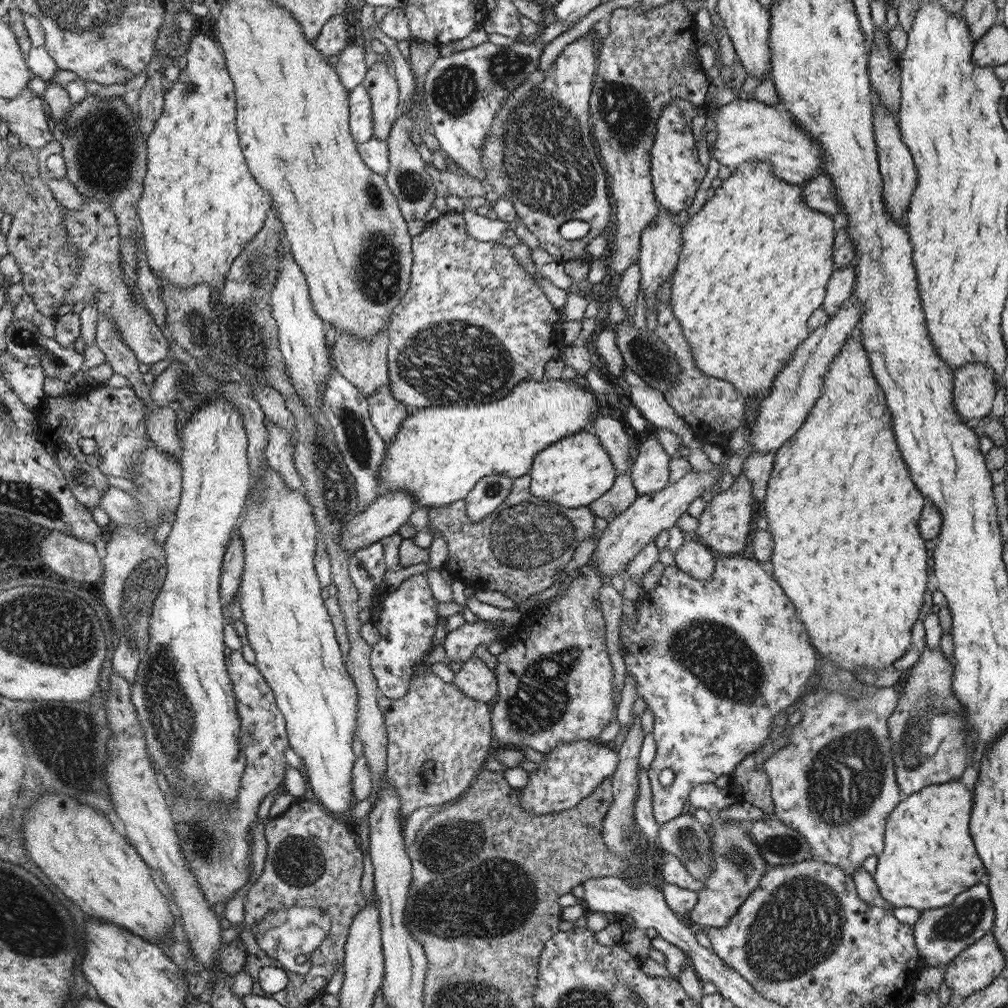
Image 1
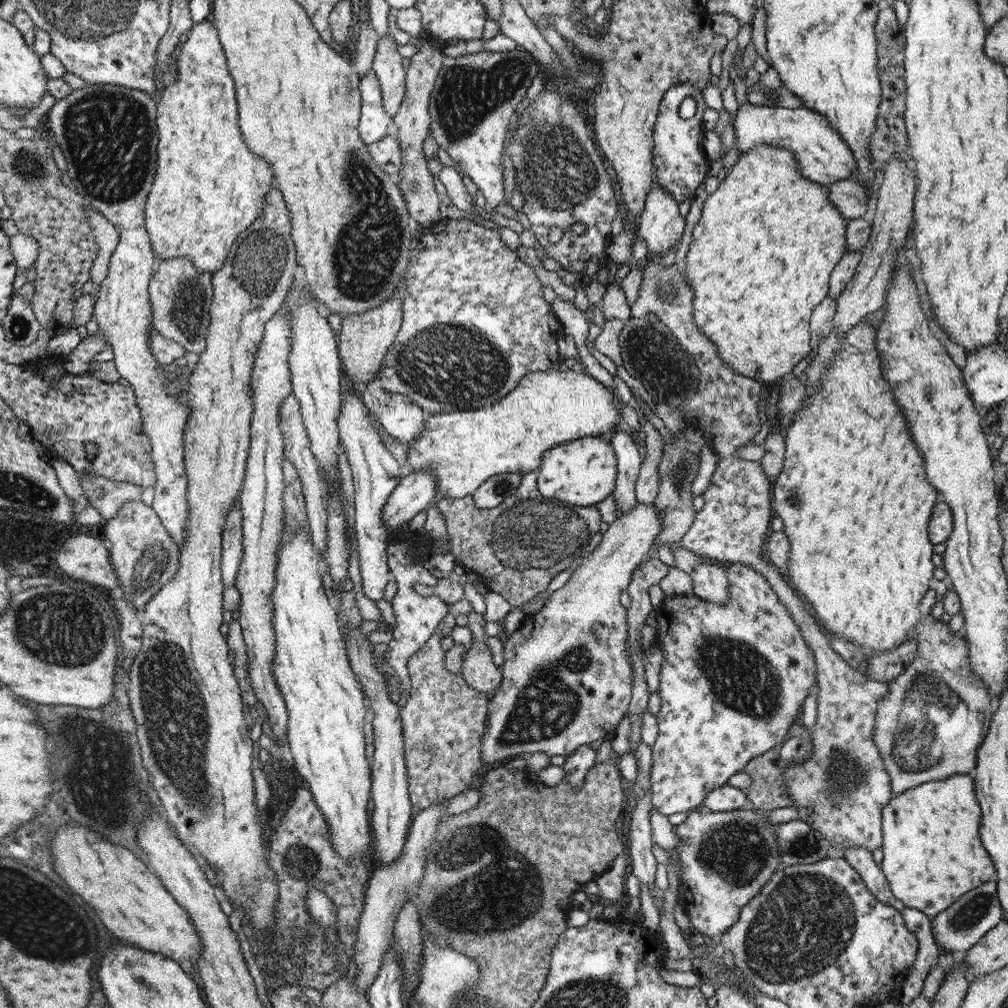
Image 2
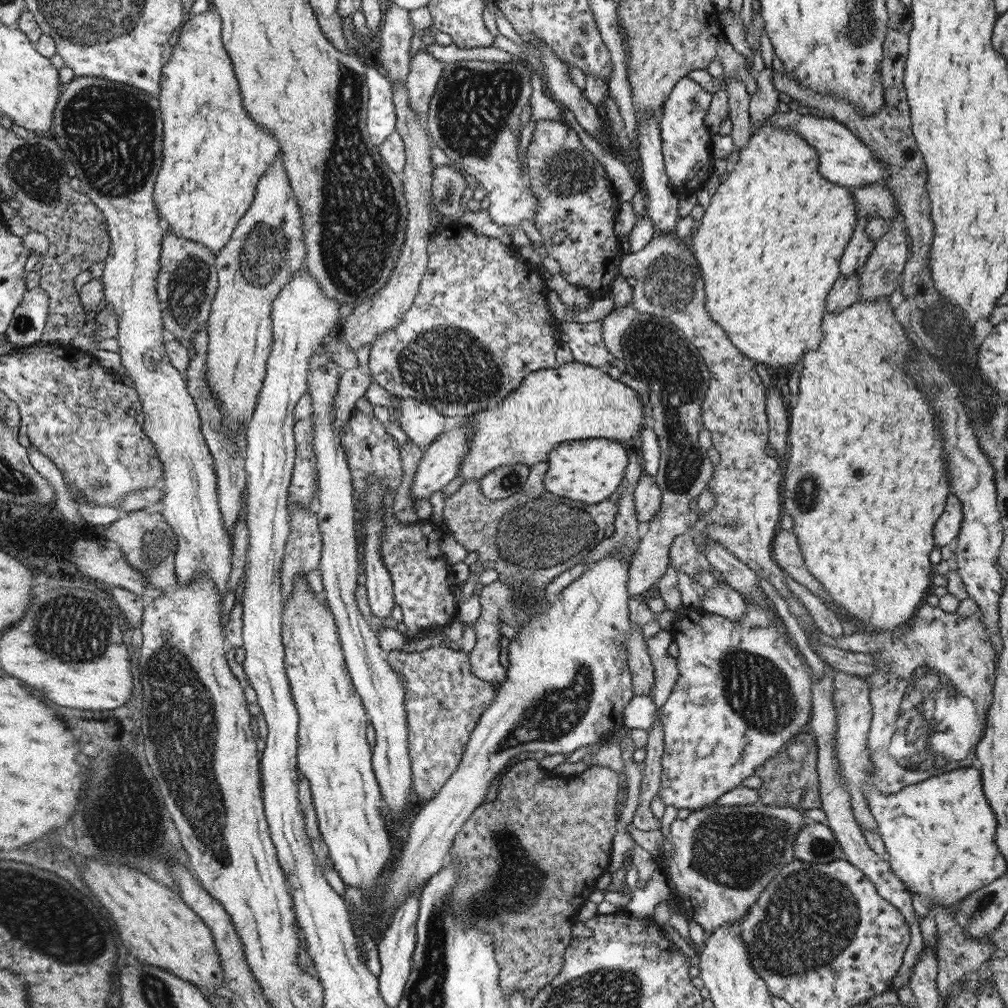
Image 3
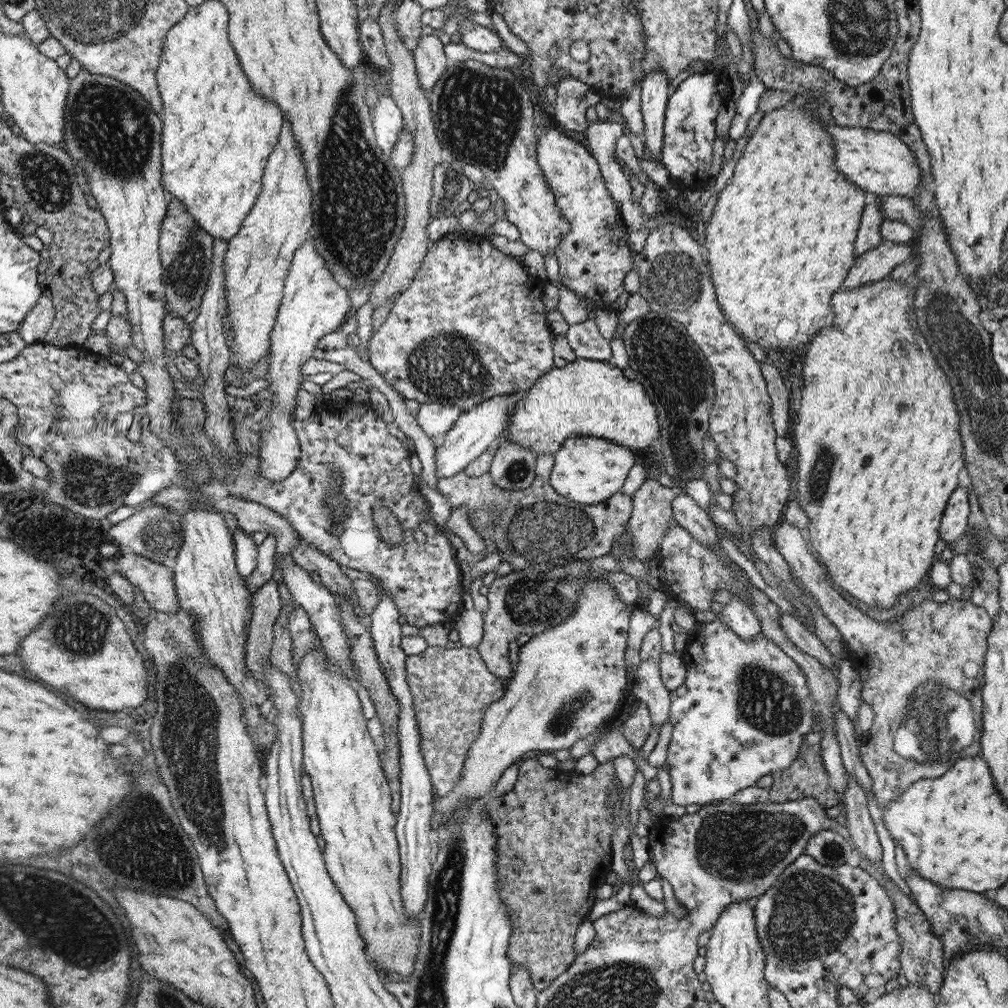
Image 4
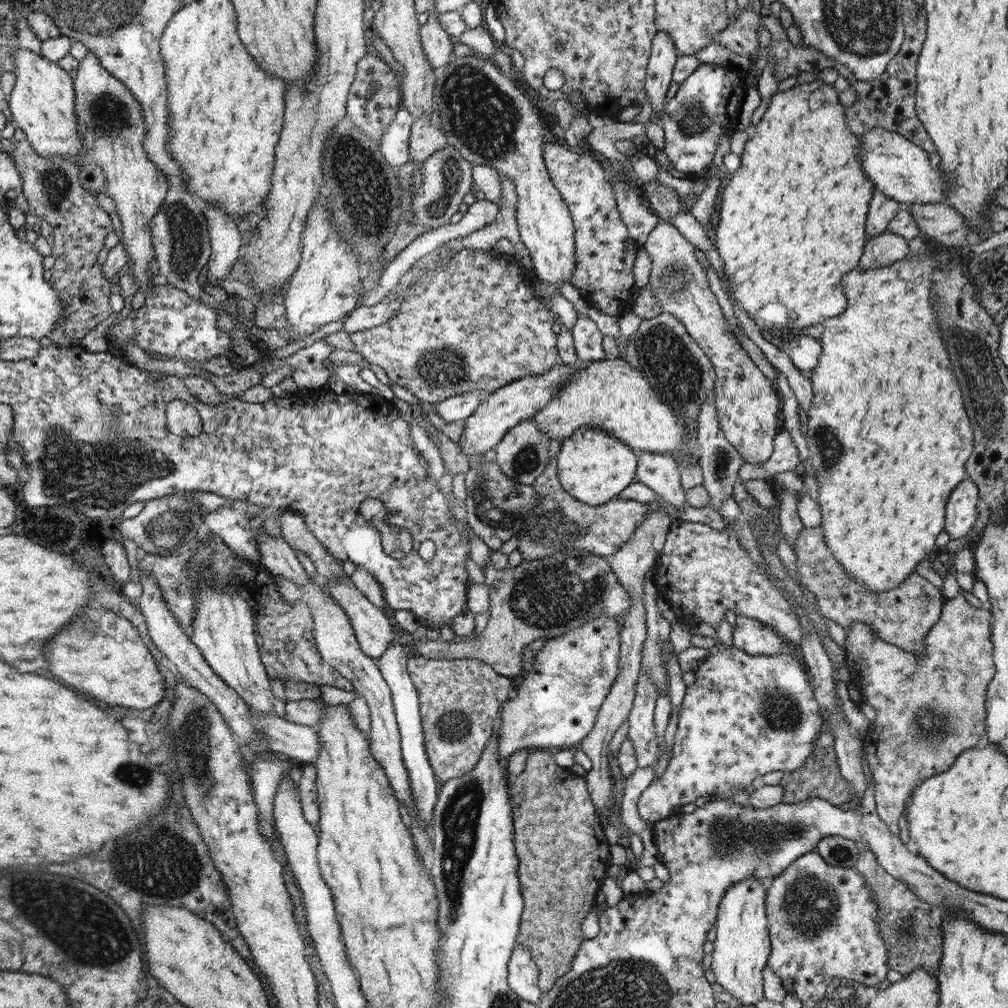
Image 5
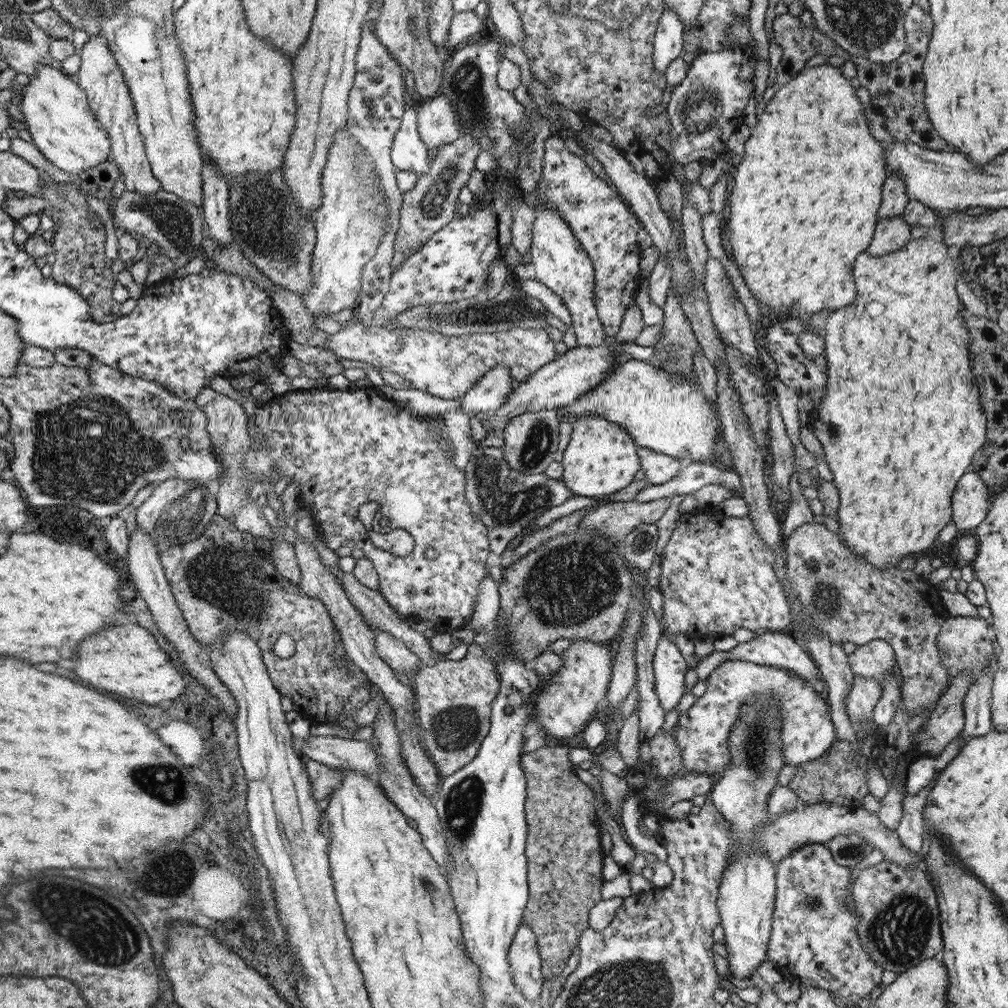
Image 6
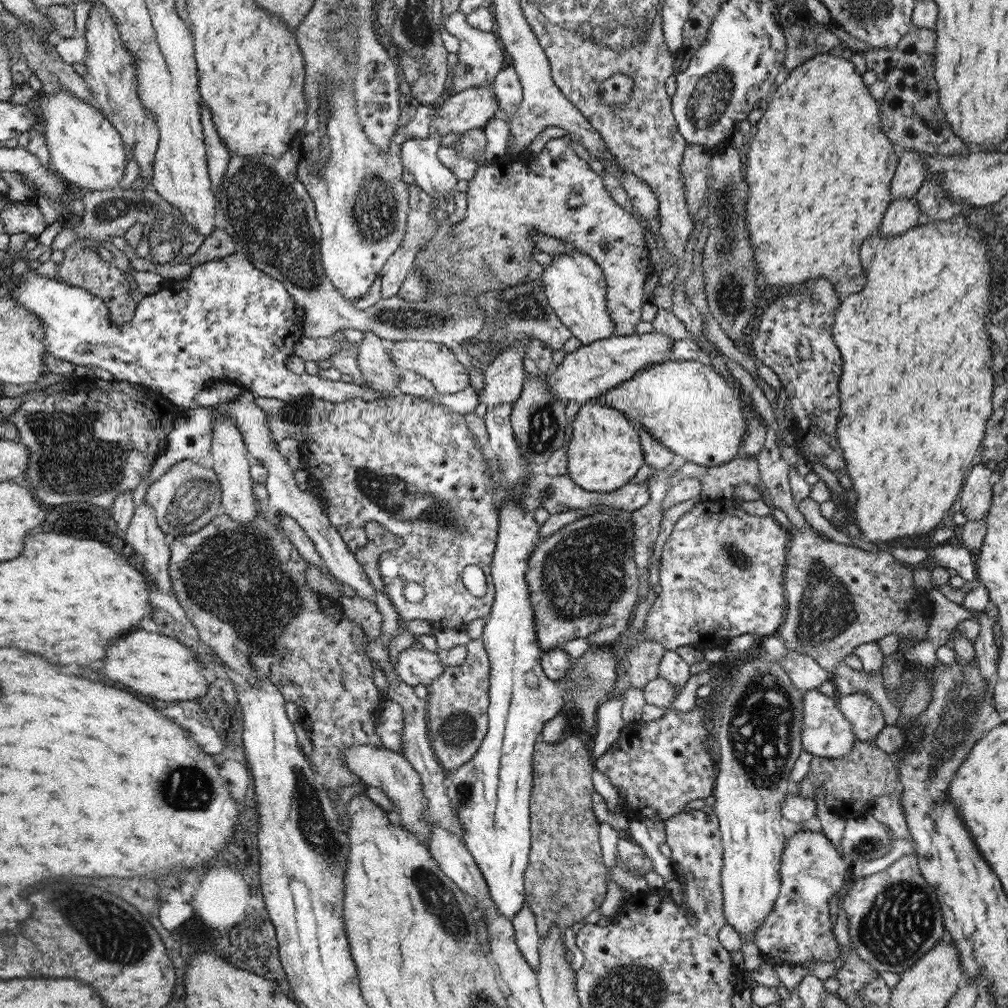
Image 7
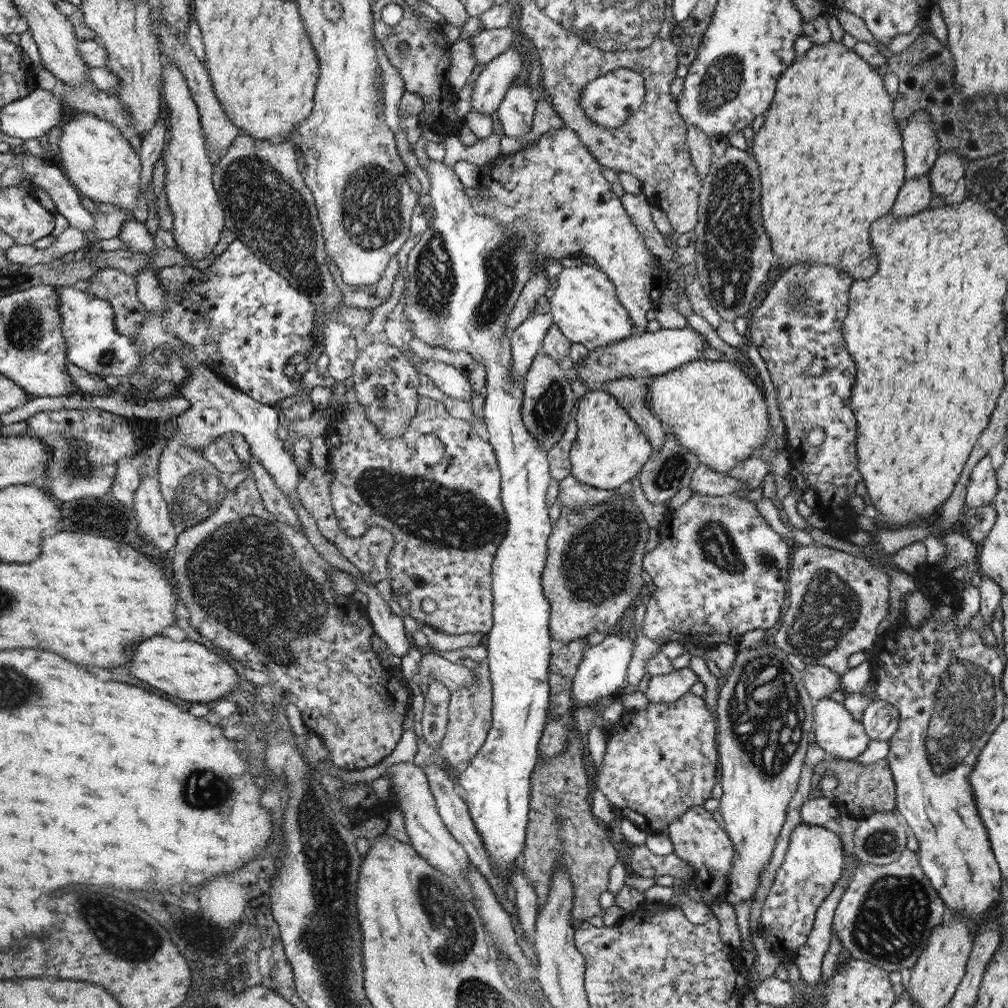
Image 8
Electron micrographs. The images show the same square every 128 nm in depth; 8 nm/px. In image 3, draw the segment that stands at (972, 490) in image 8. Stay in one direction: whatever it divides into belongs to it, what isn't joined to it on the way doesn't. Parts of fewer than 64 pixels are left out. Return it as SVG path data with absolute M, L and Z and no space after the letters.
M950 494L947 497L944 512L942 512L933 528L935 544L941 547L950 544L959 535L962 519L963 512L960 500L954 494Z

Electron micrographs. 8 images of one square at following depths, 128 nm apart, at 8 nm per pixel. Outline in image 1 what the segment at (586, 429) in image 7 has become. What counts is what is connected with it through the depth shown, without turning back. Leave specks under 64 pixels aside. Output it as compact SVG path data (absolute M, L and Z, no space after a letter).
M585 430L572 434L538 453L529 475L530 492L538 499L552 500L566 508L581 508L604 496L612 488L618 473L596 434Z

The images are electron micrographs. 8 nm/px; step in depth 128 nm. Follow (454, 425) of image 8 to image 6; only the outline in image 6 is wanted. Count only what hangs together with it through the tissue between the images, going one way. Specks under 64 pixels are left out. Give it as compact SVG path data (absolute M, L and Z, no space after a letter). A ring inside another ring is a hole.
M312 389L304 391L295 391L292 393L285 393L280 398L262 403L257 406L258 410L256 416L249 417L248 434L250 436L250 446L248 451L244 455L244 472L245 477L249 480L249 487L254 488L256 482L266 484L265 494L268 493L268 483L270 478L270 472L277 470L280 472L281 477L290 476L290 482L296 481L300 486L300 502L304 509L310 510L316 526L320 528L320 532L325 536L325 542L327 546L332 549L338 556L354 557L355 559L367 558L374 565L375 572L379 578L380 584L378 591L385 598L385 601L397 612L398 615L412 616L412 618L420 618L420 620L430 620L438 624L438 626L448 626L448 628L459 628L463 625L469 624L470 617L474 612L477 596L479 595L481 582L486 577L486 563L487 561L493 561L494 555L490 550L490 539L488 536L488 527L480 520L470 508L468 500L466 500L466 494L464 492L466 486L466 473L460 472L454 465L454 462L448 458L446 450L440 448L440 444L434 440L434 433L440 433L440 437L449 439L443 420L438 417L437 419L425 419L418 418L418 414L414 413L412 409L406 408L403 405L398 405L395 401L388 400L384 396L381 396L377 391L369 391L367 389L353 389L347 391L341 391L334 389L334 392L327 392L322 389ZM263 434L265 435L266 442L268 443L267 449L260 446L257 452L254 451L254 438L253 435ZM367 503L376 503L379 511L376 513L378 517L388 518L390 525L388 530L395 528L402 528L407 530L414 538L414 548L410 554L405 557L400 557L384 551L380 548L376 548L371 541L371 535L369 530L366 530L364 525L359 519L360 506ZM426 548L434 548L436 551L436 558L434 560L426 558Z

